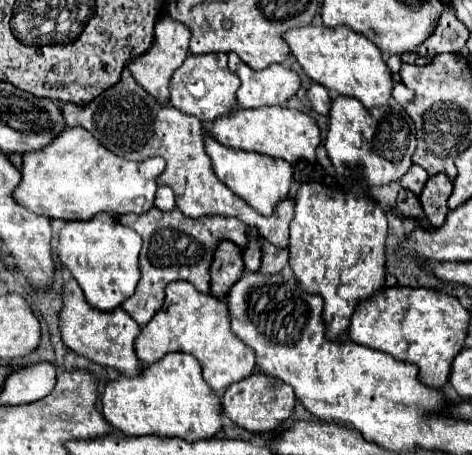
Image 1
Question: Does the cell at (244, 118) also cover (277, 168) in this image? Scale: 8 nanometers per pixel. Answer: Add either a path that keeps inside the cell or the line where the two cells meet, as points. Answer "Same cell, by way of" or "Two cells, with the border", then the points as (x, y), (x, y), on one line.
Two cells, with the border (230, 147), (283, 159), (283, 161), (287, 161), (287, 163), (293, 166)

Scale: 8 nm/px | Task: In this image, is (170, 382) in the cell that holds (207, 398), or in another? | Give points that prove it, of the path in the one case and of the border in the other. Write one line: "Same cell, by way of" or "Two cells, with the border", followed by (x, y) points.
Same cell, by way of (189, 399)

